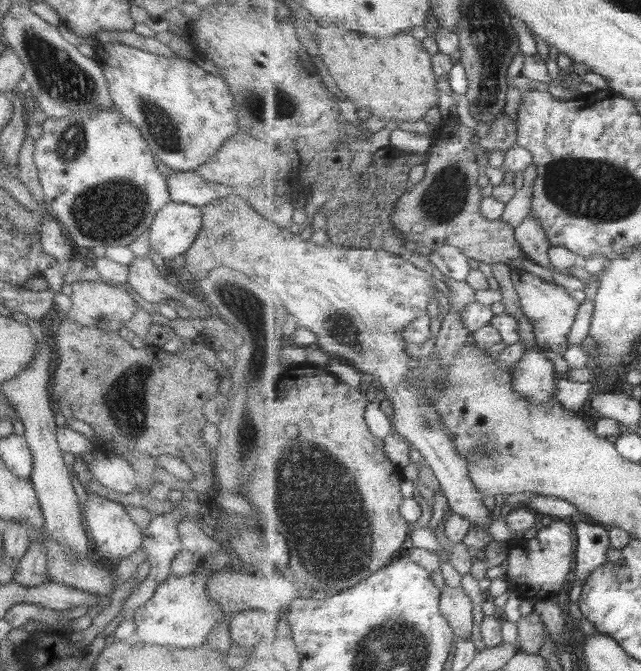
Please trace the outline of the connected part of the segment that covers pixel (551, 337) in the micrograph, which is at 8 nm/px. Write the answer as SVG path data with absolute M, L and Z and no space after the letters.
M514 268L513 280L520 294L525 314L535 325L535 343L543 350L552 350L564 355L570 348L570 332L580 312L578 300L572 298L566 288L541 280L526 270Z

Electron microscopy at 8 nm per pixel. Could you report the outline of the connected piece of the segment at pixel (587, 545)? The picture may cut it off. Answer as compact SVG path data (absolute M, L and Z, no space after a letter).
M580 521L577 527L577 578L584 586L588 578L600 568L608 564L613 541L610 531L603 524L593 525Z

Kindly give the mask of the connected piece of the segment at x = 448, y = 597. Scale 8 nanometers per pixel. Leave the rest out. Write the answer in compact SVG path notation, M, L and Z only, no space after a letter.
M462 586L442 588L441 610L453 625L458 637L472 638L476 622L474 622L474 602Z

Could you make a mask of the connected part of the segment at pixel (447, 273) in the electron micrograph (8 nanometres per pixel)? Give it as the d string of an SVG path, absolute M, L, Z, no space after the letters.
M446 246L434 252L431 261L436 266L439 275L461 282L468 281L473 272L470 258L456 246Z

